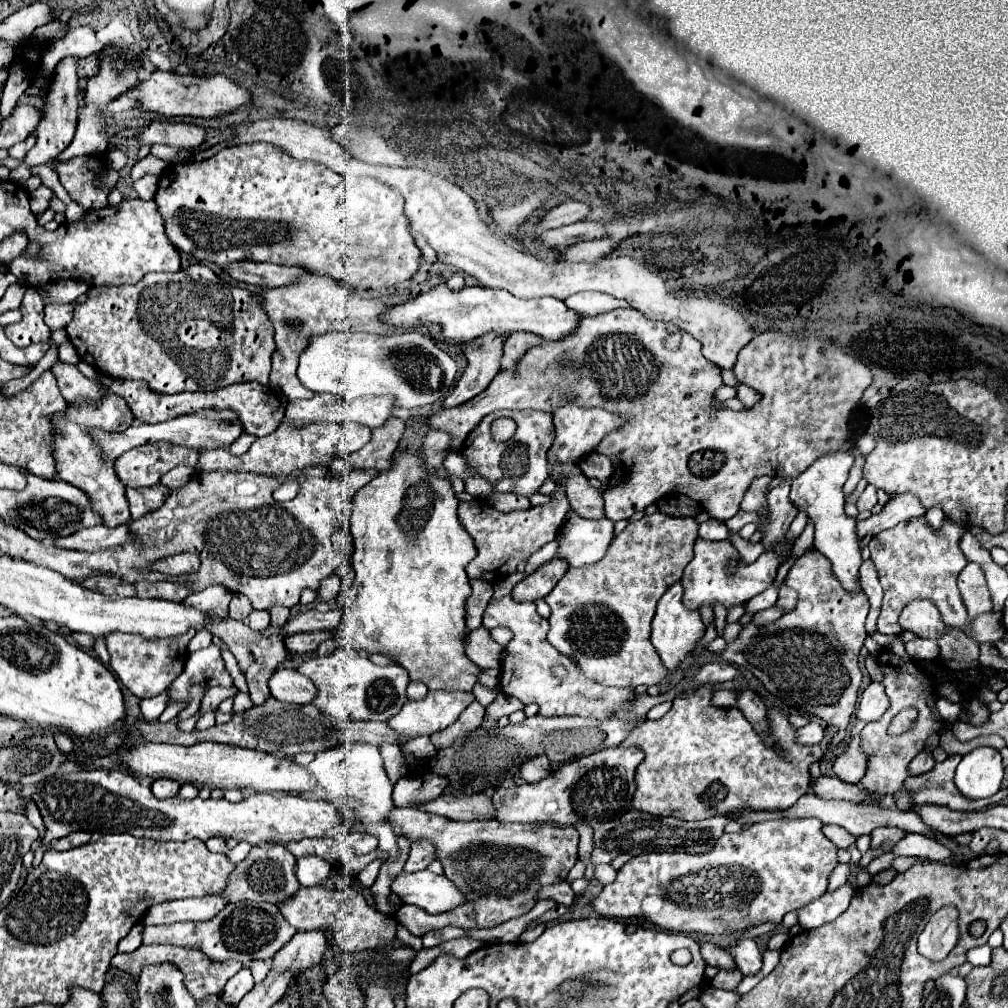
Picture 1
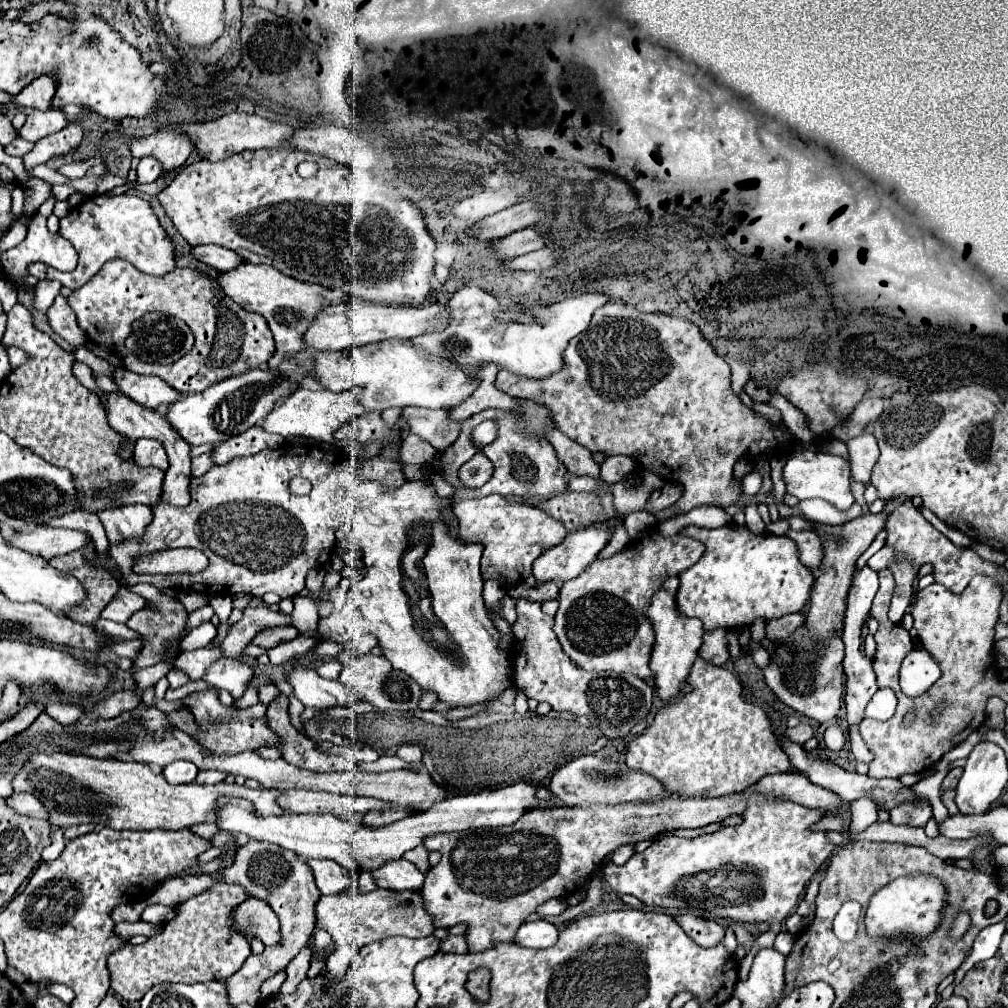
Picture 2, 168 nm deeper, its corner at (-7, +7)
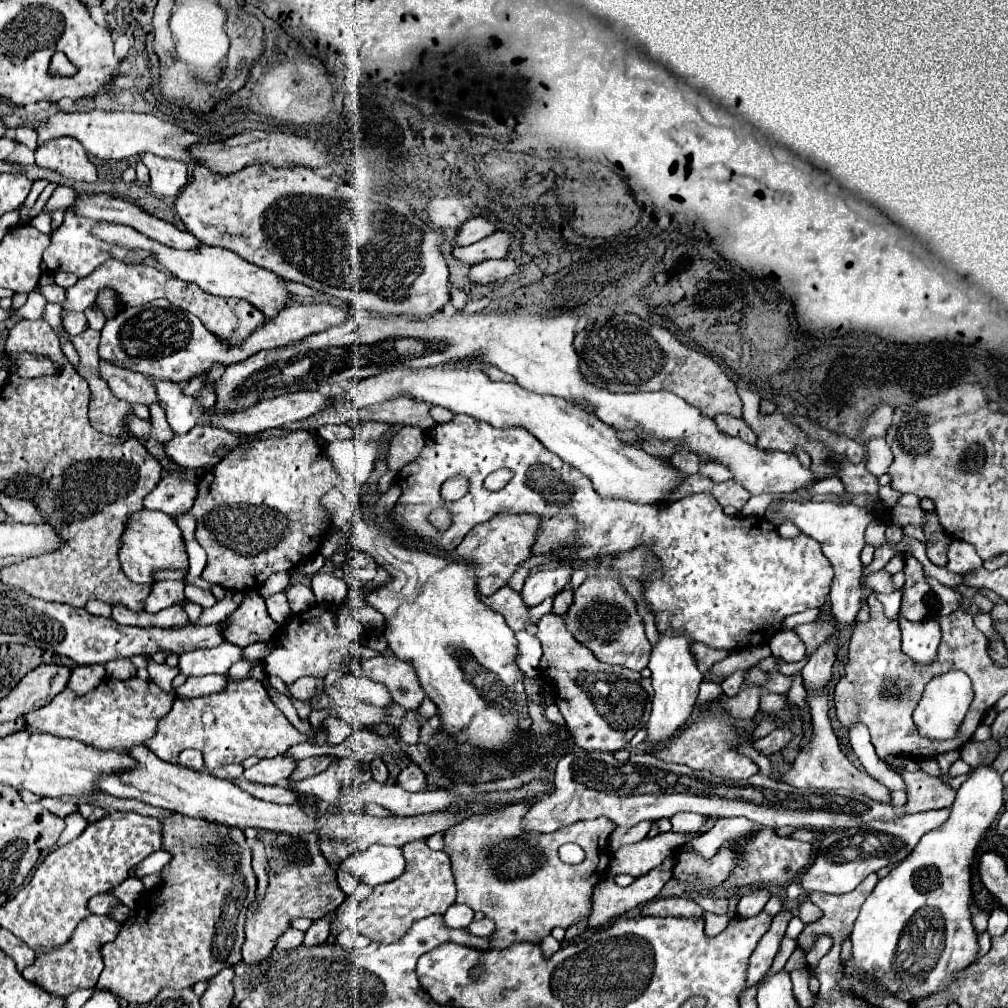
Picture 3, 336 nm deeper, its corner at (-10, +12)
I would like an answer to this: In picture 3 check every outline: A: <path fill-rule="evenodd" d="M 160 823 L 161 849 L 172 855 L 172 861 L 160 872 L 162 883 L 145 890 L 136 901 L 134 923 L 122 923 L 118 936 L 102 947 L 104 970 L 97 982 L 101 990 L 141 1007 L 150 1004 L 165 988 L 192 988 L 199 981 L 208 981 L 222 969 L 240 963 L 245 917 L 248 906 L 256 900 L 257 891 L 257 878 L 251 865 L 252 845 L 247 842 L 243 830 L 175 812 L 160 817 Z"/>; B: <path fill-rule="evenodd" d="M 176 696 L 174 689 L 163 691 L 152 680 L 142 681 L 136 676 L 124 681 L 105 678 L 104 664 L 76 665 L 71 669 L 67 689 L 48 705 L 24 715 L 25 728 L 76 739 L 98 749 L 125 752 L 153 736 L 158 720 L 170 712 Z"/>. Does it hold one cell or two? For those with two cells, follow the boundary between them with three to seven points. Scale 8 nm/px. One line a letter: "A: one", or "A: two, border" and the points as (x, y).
A: one
B: two, border (105, 678), (82, 694), (78, 694), (69, 688), (67, 689)

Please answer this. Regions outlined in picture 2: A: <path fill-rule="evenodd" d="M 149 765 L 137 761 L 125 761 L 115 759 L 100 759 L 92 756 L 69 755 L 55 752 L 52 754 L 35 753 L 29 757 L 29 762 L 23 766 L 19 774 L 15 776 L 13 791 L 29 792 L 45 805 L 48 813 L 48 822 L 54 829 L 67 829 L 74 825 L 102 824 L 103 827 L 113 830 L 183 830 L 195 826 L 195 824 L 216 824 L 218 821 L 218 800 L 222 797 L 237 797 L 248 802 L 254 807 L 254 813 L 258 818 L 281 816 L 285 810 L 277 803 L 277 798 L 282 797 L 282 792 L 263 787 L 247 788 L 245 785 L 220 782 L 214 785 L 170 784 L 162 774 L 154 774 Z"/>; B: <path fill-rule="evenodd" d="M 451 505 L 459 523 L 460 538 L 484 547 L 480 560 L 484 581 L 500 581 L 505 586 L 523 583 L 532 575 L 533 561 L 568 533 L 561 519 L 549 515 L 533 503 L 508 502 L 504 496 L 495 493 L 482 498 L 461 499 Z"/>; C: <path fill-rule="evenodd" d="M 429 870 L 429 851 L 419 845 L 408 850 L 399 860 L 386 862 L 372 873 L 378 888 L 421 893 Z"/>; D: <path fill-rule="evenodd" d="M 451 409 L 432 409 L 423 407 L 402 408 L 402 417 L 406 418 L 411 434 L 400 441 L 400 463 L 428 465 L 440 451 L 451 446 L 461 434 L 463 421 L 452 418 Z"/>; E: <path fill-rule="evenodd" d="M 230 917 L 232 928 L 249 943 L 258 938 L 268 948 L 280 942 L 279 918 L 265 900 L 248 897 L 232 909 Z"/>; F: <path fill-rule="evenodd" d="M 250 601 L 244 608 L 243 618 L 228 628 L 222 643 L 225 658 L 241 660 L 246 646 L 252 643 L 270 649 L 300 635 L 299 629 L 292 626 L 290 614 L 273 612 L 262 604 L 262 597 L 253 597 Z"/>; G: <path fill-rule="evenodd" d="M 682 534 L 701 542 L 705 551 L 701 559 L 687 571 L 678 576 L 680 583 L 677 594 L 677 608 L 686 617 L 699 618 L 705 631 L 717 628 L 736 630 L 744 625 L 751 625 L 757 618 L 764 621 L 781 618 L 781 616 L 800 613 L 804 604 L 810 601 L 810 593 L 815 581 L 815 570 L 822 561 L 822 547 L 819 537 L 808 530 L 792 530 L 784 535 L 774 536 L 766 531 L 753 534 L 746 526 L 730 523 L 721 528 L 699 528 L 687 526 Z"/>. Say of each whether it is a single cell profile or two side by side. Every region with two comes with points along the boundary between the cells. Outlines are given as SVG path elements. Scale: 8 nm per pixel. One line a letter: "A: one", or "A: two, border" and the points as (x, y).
A: one
B: one
C: two, border (402, 857), (411, 861), (425, 873)
D: two, border (411, 433), (416, 433), (424, 440), (427, 440), (437, 453)
E: one
F: two, border (291, 626), (282, 625), (263, 629), (252, 639), (252, 642)
G: two, border (784, 536), (789, 537), (795, 543), (798, 559), (813, 570)

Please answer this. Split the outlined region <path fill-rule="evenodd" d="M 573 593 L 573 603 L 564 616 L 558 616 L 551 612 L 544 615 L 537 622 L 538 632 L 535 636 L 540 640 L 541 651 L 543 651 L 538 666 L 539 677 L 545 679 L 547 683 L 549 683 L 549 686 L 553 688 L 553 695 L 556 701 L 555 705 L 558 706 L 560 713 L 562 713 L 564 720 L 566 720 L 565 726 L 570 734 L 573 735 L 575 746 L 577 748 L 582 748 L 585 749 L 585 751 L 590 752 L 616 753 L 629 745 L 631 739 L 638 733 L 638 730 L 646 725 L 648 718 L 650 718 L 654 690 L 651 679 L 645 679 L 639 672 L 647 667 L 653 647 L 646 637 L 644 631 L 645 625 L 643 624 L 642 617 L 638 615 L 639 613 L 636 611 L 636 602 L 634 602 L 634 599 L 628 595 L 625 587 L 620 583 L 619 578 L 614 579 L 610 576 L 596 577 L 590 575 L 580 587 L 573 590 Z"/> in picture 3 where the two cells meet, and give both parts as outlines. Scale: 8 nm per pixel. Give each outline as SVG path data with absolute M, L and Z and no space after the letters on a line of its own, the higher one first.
M590 575L573 593L573 603L563 619L574 637L588 647L598 661L627 667L631 671L645 669L653 647L646 637L642 617L636 611L636 602L628 595L619 578Z
M553 612L548 613L538 620L537 628L538 632L535 636L540 640L541 651L543 651L538 666L539 677L545 679L553 688L555 705L566 720L565 726L573 735L575 746L585 751L606 753L616 753L625 749L650 718L654 696L651 679L645 679L639 672L631 671L627 667L598 661L594 653L582 645L566 627L563 616L555 615Z

